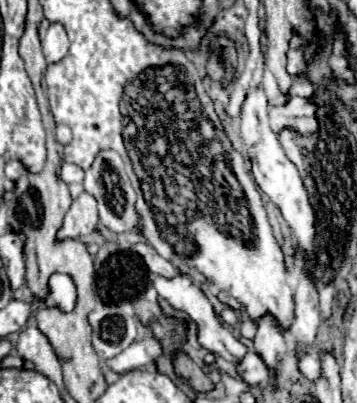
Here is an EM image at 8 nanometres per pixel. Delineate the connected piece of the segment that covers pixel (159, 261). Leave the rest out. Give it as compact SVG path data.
M136 242L130 246L130 250L134 250L136 254L142 256L142 260L146 262L148 270L154 272L154 274L160 274L160 276L166 276L166 278L172 278L178 270L168 262L164 260L148 242Z

